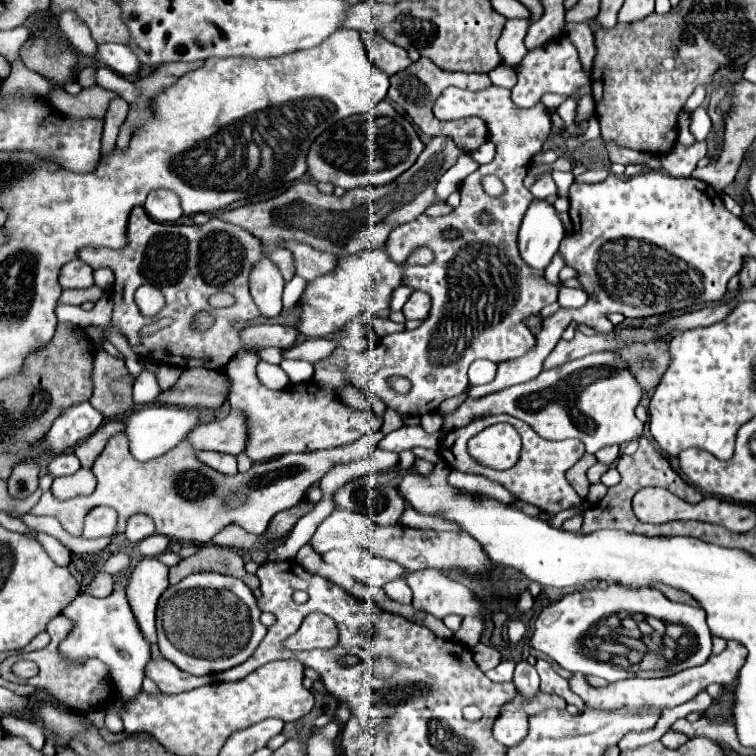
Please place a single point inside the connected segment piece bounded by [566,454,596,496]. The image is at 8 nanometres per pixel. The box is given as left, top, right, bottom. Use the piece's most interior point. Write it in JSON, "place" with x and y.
{"place":[576,475]}

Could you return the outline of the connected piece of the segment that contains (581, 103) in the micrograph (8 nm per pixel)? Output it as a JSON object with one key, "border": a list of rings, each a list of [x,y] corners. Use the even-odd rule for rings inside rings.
{"border":[[[582,96],[578,100],[578,110],[576,110],[576,118],[574,124],[582,126],[586,120],[590,120],[594,114],[594,98],[592,96]]]}

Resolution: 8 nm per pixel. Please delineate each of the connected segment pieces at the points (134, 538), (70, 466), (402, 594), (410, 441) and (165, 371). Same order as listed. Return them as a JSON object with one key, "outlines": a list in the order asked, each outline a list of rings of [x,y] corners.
{"outlines":[[[[138,514],[138,516],[132,516],[130,520],[128,520],[128,526],[126,526],[126,538],[130,540],[130,542],[140,542],[140,540],[144,540],[146,536],[150,536],[150,534],[154,534],[154,526],[152,526],[152,520],[148,518],[148,516],[144,516],[144,514]]],[[[66,452],[66,454],[60,454],[60,456],[54,456],[52,462],[48,464],[48,474],[58,478],[58,476],[68,476],[68,474],[74,474],[80,470],[80,462],[78,458],[72,454],[72,452]]],[[[396,580],[396,582],[386,584],[386,586],[384,586],[384,592],[386,592],[392,600],[396,600],[396,602],[400,602],[400,604],[410,604],[410,590],[408,590],[408,586],[406,586],[402,580]]],[[[402,426],[390,434],[386,434],[380,440],[382,450],[392,450],[392,452],[402,452],[414,446],[426,446],[426,448],[438,448],[440,442],[440,432],[428,434],[422,426]]],[[[160,366],[158,368],[158,374],[156,374],[160,388],[162,390],[172,388],[176,384],[176,380],[180,378],[180,374],[182,374],[182,370],[178,366]]]]}

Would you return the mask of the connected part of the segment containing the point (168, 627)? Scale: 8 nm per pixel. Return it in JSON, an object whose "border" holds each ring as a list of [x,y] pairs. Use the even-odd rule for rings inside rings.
{"border":[[[196,572],[196,574],[186,576],[176,586],[168,586],[158,602],[156,630],[158,630],[160,654],[164,658],[168,658],[170,662],[174,662],[180,670],[194,674],[194,676],[218,674],[222,670],[228,670],[228,668],[244,662],[252,654],[252,650],[256,650],[256,646],[260,644],[260,640],[266,634],[266,626],[260,624],[260,610],[256,606],[256,598],[252,596],[250,588],[236,576],[226,576],[226,574],[216,574],[216,572]],[[230,640],[234,640],[234,652],[230,652]],[[218,642],[220,642],[220,654],[218,654],[218,646],[216,646],[216,656],[214,656],[212,650],[214,650],[214,644],[218,644]]]}

